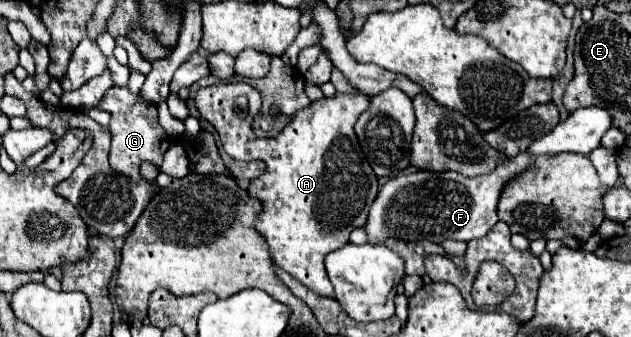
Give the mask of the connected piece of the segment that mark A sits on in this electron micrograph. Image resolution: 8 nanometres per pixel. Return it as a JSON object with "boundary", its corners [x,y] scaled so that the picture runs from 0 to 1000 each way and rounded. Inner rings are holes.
{"boundary":[[[363,243],[319,261],[309,285],[309,315],[322,356],[328,356],[350,404],[357,451],[372,475],[417,475],[423,504],[395,546],[395,576],[417,605],[417,635],[410,641],[407,682],[423,706],[433,777],[480,837],[490,861],[506,878],[528,884],[528,843],[518,825],[515,760],[528,742],[544,736],[553,718],[556,682],[578,671],[588,599],[597,588],[597,522],[591,516],[578,457],[569,433],[566,398],[559,386],[572,332],[578,332],[588,309],[588,285],[563,267],[563,273],[534,273],[528,291],[509,291],[493,303],[493,315],[474,326],[468,350],[455,368],[455,380],[433,415],[404,409],[398,386],[398,362],[391,344],[376,344],[369,332],[372,291],[391,285],[395,297],[410,297],[410,273],[391,243]]]}

